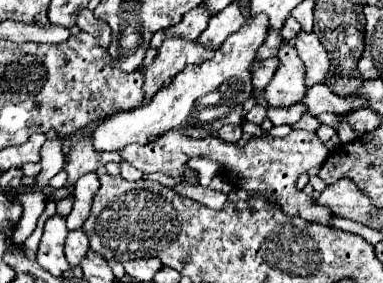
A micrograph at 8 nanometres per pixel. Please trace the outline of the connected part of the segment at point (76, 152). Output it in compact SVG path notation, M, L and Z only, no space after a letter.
M89 137L75 141L69 151L69 165L65 167L65 171L69 175L69 183L75 183L85 173L105 167L109 161L121 163L123 157L119 153L97 153L93 149L93 145L89 145Z

